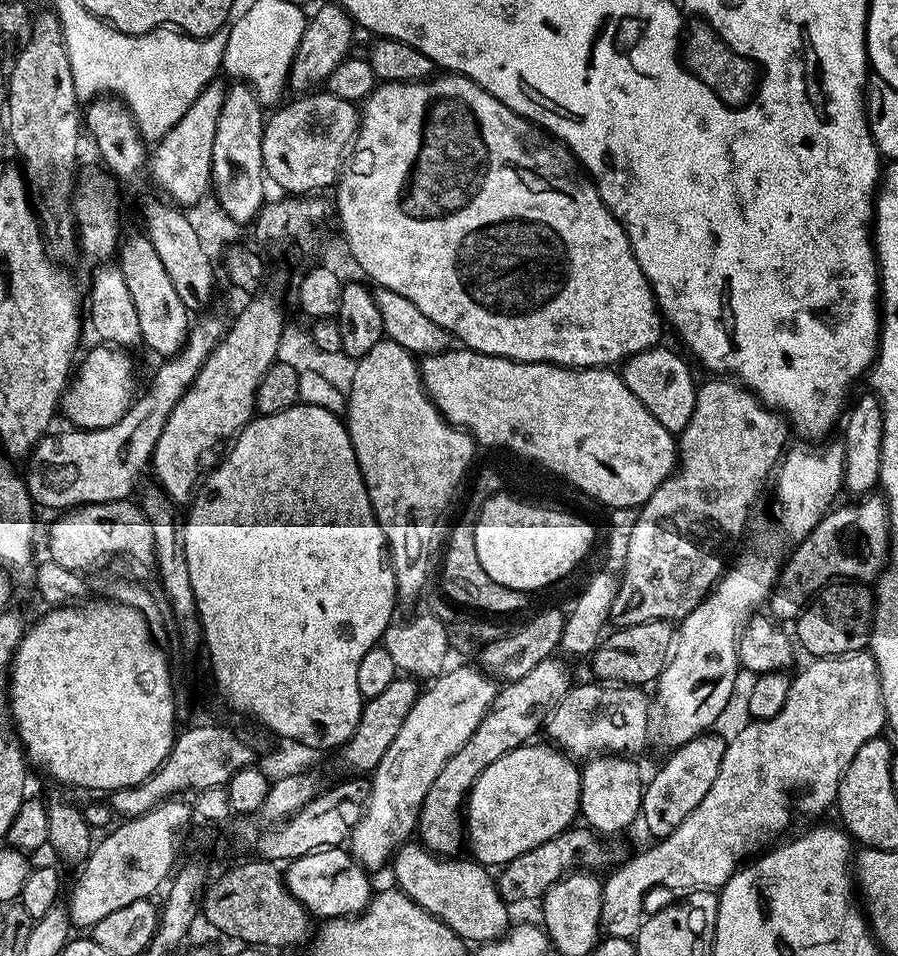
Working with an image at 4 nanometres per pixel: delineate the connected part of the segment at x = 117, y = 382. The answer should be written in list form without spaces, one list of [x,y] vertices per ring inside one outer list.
[[[96,346],[100,348],[92,348],[84,356],[84,361],[79,361],[78,367],[75,369],[74,375],[71,377],[70,383],[64,389],[62,397],[62,416],[69,420],[69,425],[75,426],[77,429],[86,428],[105,428],[106,426],[114,426],[120,421],[129,408],[134,403],[134,395],[132,396],[132,364],[127,360],[123,351],[117,350],[112,346]]]

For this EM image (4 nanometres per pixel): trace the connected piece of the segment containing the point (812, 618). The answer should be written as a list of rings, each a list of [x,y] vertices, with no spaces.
[[[833,582],[821,588],[810,603],[794,621],[795,639],[809,652],[812,658],[831,658],[848,656],[851,652],[862,652],[869,647],[872,639],[872,621],[876,618],[876,598],[873,589],[864,582]]]

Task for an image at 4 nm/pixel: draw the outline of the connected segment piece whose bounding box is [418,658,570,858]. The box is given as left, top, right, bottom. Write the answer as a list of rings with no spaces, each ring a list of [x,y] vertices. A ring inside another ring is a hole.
[[[549,658],[538,662],[530,674],[505,683],[497,691],[487,714],[478,722],[474,734],[454,753],[442,766],[438,778],[434,778],[434,786],[426,794],[426,798],[418,809],[418,836],[423,847],[433,854],[444,858],[452,858],[466,840],[466,797],[476,785],[476,779],[498,758],[502,758],[510,750],[521,747],[533,739],[536,731],[545,727],[546,721],[554,707],[554,702],[568,693],[570,681],[568,672],[556,661]]]

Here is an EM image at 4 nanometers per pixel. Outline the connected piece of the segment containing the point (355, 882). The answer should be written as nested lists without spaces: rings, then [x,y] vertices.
[[[340,846],[306,854],[291,861],[287,868],[283,873],[284,883],[293,898],[313,917],[347,918],[357,915],[367,908],[374,895],[374,887],[368,881],[369,873],[352,857],[351,851]]]

